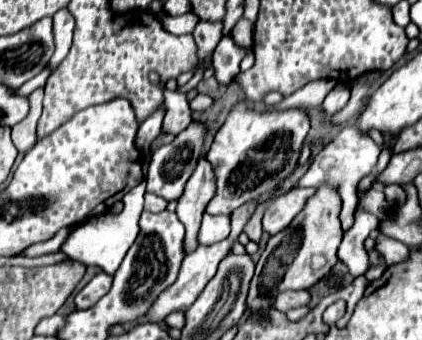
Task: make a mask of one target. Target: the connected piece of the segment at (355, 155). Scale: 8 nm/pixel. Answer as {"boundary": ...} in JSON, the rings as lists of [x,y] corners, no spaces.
{"boundary":[[[345,126],[315,158],[311,168],[307,170],[307,174],[301,178],[299,186],[311,186],[317,188],[319,184],[327,184],[335,190],[341,192],[341,200],[343,200],[343,208],[341,208],[341,226],[343,230],[349,230],[353,226],[353,212],[357,208],[357,184],[363,176],[375,172],[375,164],[377,158],[381,154],[381,148],[367,136],[363,134],[359,128],[355,126]]]}

